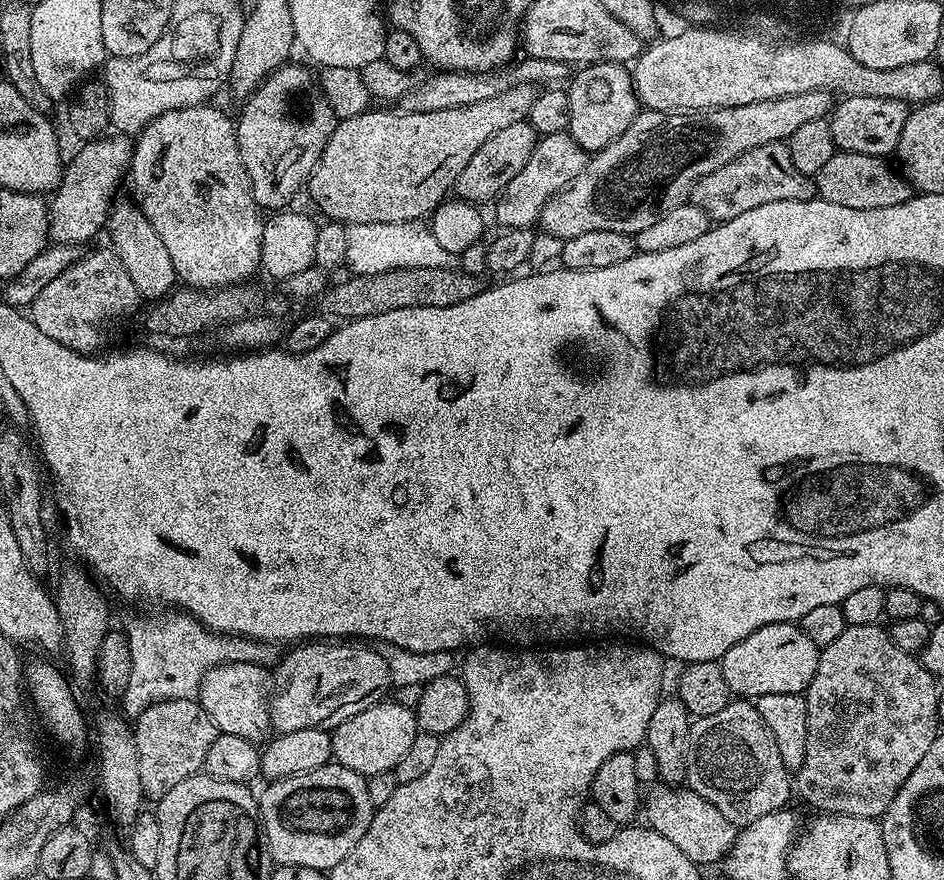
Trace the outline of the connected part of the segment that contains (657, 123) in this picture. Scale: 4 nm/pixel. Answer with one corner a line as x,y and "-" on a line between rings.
810,90
806,94
794,94
793,96
783,96
782,98
774,98
766,102
750,102
750,106
734,106
733,108
714,108
711,110
697,110
694,112
650,112
641,111
634,118
634,122
627,128
621,136
614,142
610,142
600,152
595,153
589,159
588,164
582,170
582,174
578,174
578,178
574,178
574,182
570,182
557,196
552,196
546,202
546,206
540,212
538,221
539,227
544,227
552,236
557,236
557,241
563,242
574,238
577,234
586,234
590,230
614,230
615,232
626,232
635,234
646,230
646,226
658,222
658,218
662,218
670,210
674,210
679,204
685,203
692,195
692,188
702,178
706,178
706,174
714,174
714,170
719,170
722,166
726,166
726,162
734,162
734,158
738,158
738,154
746,154
746,150
754,150
758,146
766,146
770,142
787,141
790,134
794,134
794,130
798,130
798,126
804,125
806,122
814,122
815,120
825,119
831,113
834,107
834,100
825,90

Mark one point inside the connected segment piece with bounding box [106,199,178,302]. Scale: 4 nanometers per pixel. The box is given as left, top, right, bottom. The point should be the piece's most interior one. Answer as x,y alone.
134,242

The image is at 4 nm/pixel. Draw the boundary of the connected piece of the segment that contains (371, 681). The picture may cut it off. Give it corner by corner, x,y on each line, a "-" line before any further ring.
308,642
303,646
291,649
288,657
275,665
274,671
280,679
276,693
271,693
268,701
268,713
272,719
272,728
277,733
290,730
310,730
311,728
337,728
346,718
354,718
354,714
362,714
370,706
381,703
389,695
392,679
390,670
386,670
386,662
379,651
372,646
355,648
352,642

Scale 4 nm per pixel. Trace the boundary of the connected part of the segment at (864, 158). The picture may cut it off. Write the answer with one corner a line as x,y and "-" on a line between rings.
837,150
814,179
819,199
834,202
834,206
850,206
850,210
882,210
886,206
898,206
914,195
912,185
904,179
897,165
883,156

